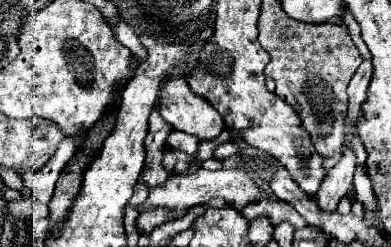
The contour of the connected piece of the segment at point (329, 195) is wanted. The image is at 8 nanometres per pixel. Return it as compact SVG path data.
M346 130L346 138L342 142L342 158L330 170L326 182L322 182L322 190L318 190L316 194L318 206L322 206L322 210L336 210L340 198L348 192L352 184L354 170L356 170L356 154L350 146L350 132Z

